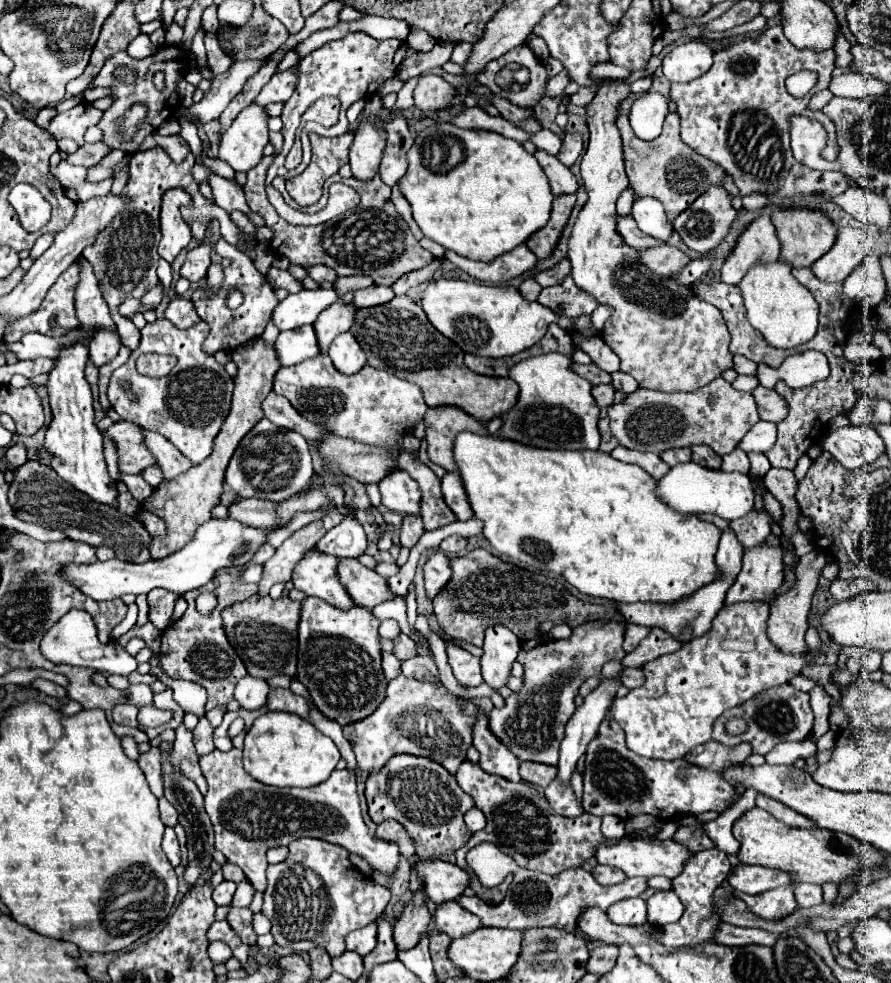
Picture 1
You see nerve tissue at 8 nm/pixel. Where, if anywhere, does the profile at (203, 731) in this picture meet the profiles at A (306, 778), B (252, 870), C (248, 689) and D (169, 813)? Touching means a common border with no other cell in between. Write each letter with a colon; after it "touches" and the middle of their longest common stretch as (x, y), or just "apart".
A: apart
B: touches (207, 753)
C: apart
D: apart

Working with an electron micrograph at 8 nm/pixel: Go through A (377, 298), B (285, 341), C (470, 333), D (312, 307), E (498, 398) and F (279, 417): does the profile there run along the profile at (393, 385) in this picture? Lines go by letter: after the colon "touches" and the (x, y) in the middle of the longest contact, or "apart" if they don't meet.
A: apart
B: touches (300, 361)
C: apart
D: apart
E: touches (403, 379)
F: touches (301, 414)

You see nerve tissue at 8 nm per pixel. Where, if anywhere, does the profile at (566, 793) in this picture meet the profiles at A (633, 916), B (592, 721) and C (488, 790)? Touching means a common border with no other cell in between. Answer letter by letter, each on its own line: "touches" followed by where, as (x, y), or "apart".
A: apart
B: touches (562, 782)
C: touches (556, 811)

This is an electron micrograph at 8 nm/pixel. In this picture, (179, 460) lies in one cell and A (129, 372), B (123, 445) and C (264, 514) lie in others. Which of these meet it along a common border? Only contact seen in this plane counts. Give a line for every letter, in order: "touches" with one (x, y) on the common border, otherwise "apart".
A: touches (170, 442)
B: touches (148, 447)
C: apart

